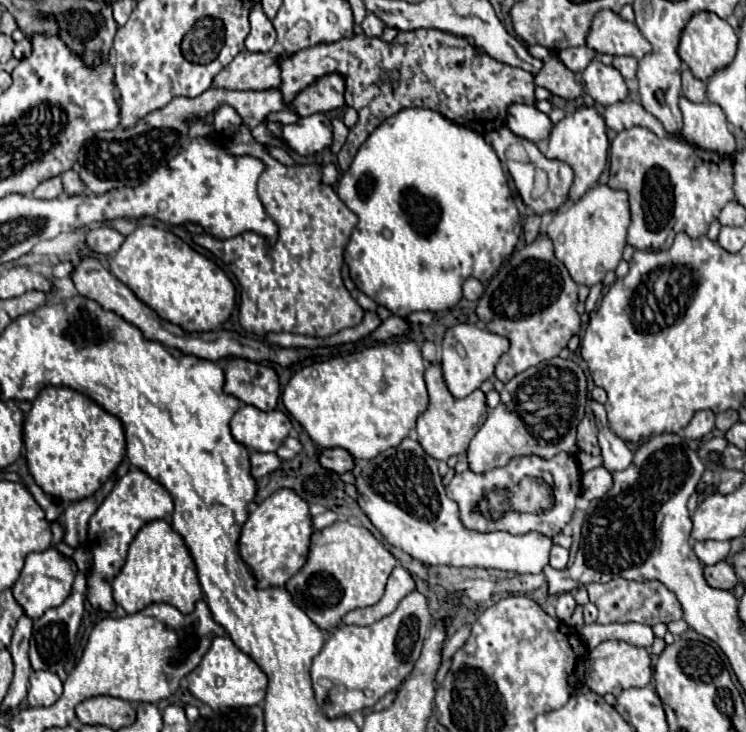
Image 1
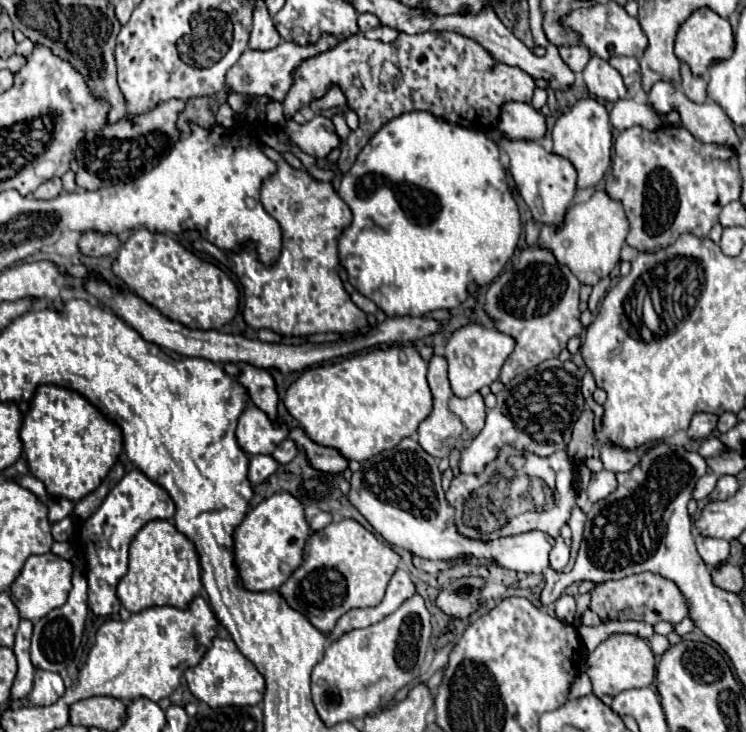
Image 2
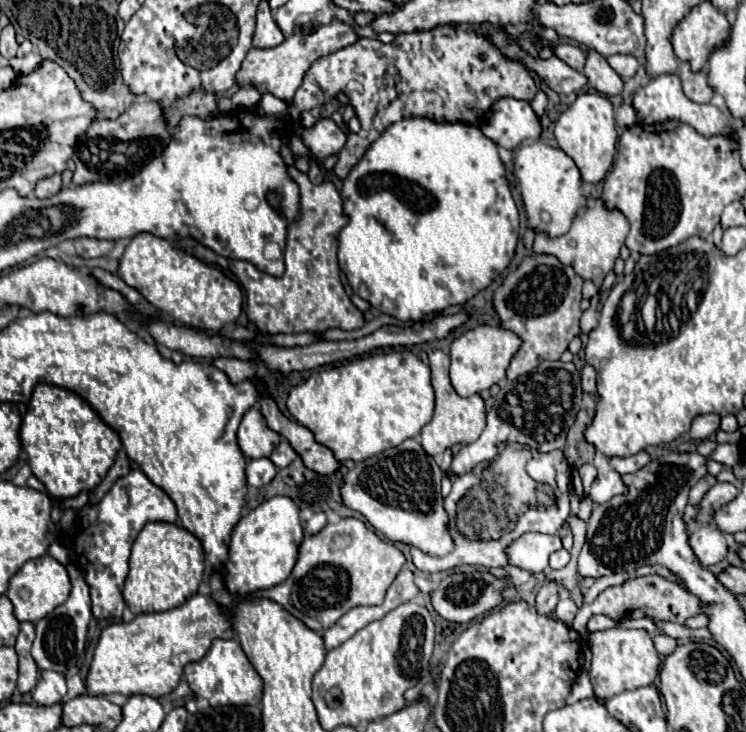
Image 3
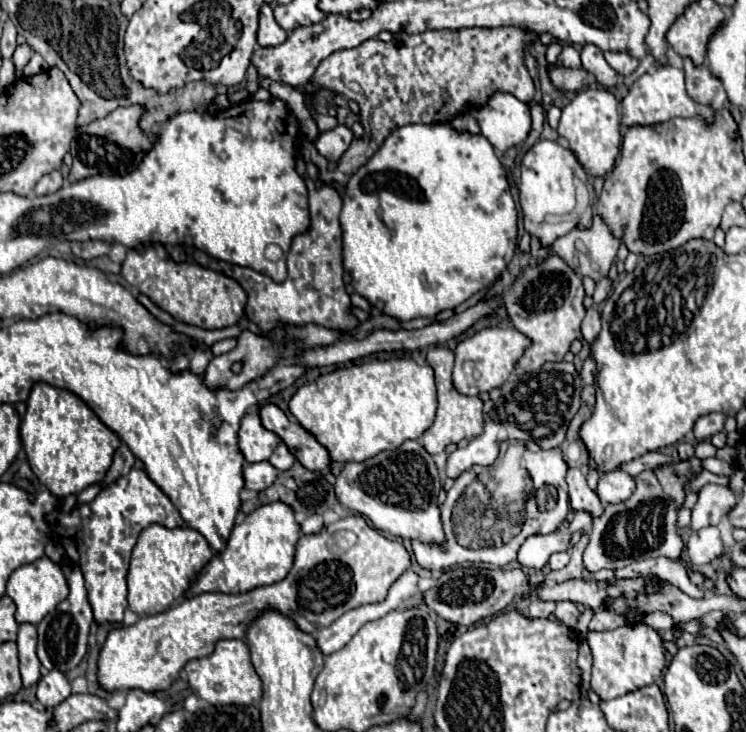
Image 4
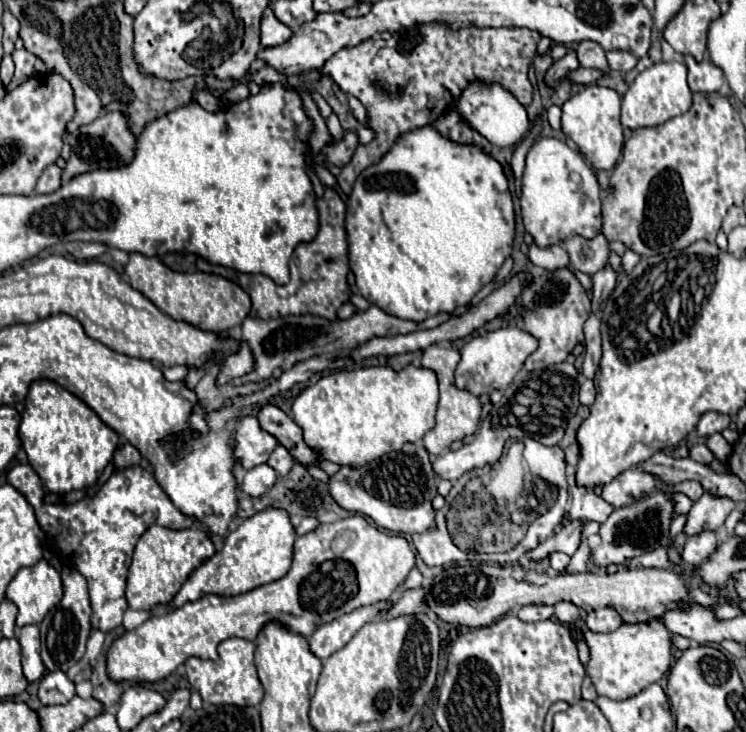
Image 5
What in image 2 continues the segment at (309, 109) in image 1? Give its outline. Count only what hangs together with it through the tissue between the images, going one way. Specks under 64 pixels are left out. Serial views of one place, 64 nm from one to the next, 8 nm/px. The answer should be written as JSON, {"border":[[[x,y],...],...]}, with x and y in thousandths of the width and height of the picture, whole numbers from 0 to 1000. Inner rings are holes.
{"border":[[[445,117],[434,134],[429,134],[429,137],[421,137],[421,139],[418,139],[418,148],[434,150],[434,148],[445,148],[445,145],[461,145],[461,142],[464,142],[464,134],[461,134],[458,123],[456,123],[453,117]]]}

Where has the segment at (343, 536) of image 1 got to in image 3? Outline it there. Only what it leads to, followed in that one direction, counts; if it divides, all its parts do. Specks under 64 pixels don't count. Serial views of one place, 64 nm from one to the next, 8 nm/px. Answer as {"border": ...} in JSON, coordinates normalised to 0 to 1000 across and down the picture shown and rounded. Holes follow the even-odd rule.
{"border":[[[458,708],[453,716],[437,716],[426,730],[408,732],[397,773],[378,798],[338,809],[332,817],[367,820],[424,863],[424,855],[442,858],[475,828],[512,825],[520,801],[542,770],[544,762],[528,740],[509,735],[480,708]]]}

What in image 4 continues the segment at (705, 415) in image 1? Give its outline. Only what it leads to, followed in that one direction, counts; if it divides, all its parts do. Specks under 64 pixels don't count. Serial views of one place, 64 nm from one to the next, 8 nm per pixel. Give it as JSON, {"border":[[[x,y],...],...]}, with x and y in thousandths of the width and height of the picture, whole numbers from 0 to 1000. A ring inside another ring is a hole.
{"border":[[[962,563],[938,568],[933,574],[933,579],[930,579],[930,596],[933,596],[933,601],[949,601],[952,596],[968,590],[971,587],[971,577],[973,577],[973,568],[962,566]]]}

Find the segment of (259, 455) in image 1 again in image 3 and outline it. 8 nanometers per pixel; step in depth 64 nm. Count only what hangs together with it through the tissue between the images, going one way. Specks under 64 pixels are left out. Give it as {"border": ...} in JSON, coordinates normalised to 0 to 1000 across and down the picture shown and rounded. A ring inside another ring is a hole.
{"border":[[[354,626],[354,628],[332,628],[332,637],[330,637],[332,664],[351,667],[351,664],[365,658],[370,645],[373,645],[370,637],[359,626]]]}

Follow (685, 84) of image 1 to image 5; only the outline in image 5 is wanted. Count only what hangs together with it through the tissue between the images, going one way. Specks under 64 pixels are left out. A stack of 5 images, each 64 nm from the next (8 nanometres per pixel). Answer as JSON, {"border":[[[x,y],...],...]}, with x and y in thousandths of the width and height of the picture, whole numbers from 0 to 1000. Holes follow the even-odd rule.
{"border":[[[917,77],[922,90],[922,117],[928,126],[960,126],[971,115],[971,98],[952,82],[933,85],[928,77]]]}

